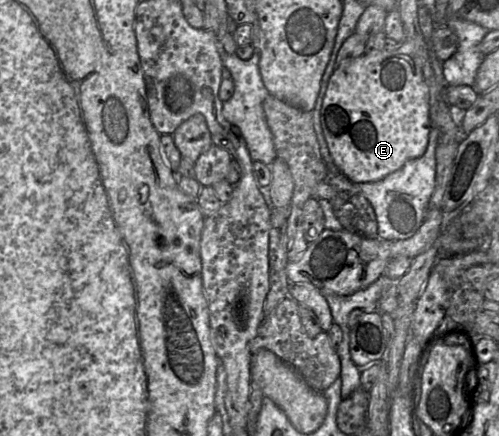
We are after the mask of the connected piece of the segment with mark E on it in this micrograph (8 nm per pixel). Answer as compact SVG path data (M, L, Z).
M405 41L398 49L393 51L384 49L378 52L366 53L356 58L343 60L335 67L328 81L321 108L321 127L334 165L353 183L377 182L401 169L407 161L421 157L427 150L429 133L432 128L429 109L429 89L424 81L421 67L415 61L412 43Z

